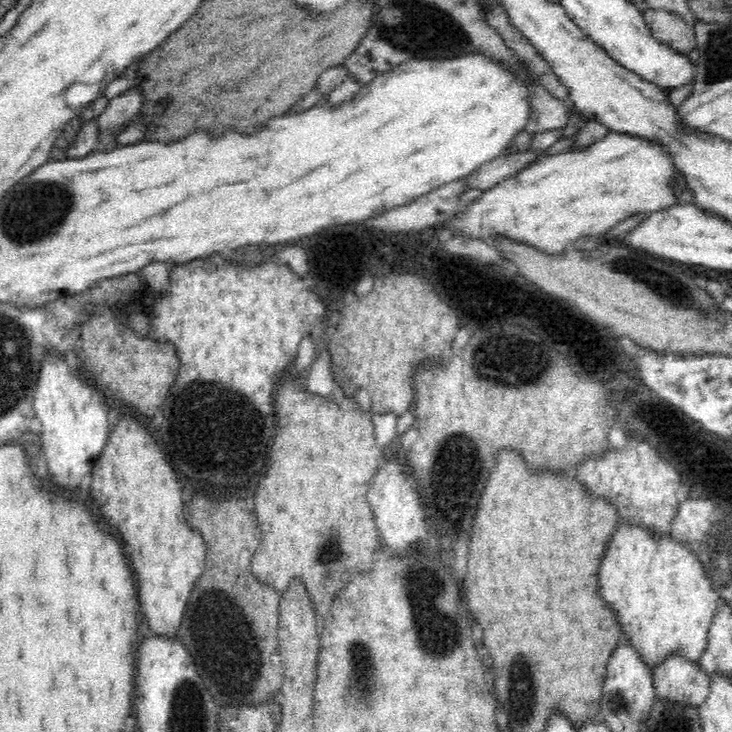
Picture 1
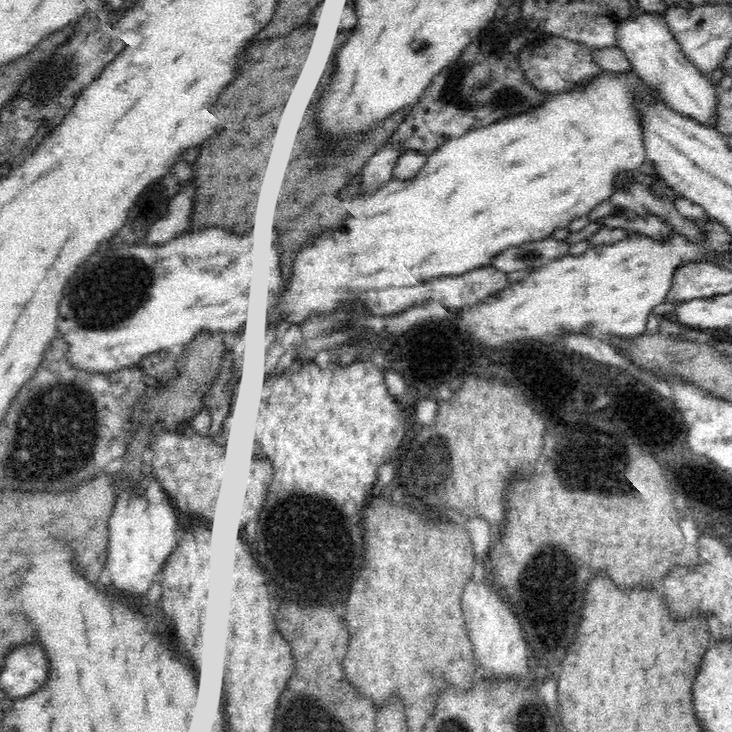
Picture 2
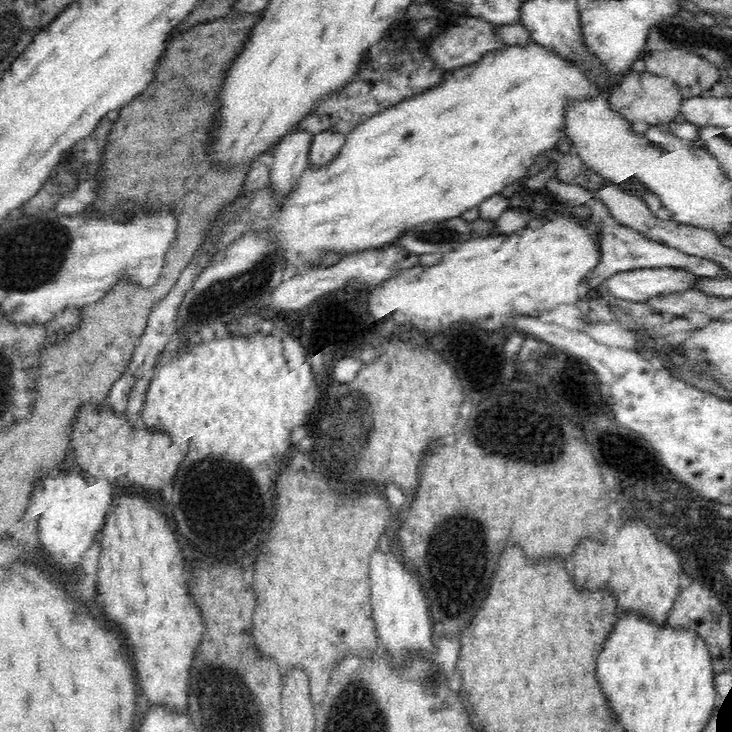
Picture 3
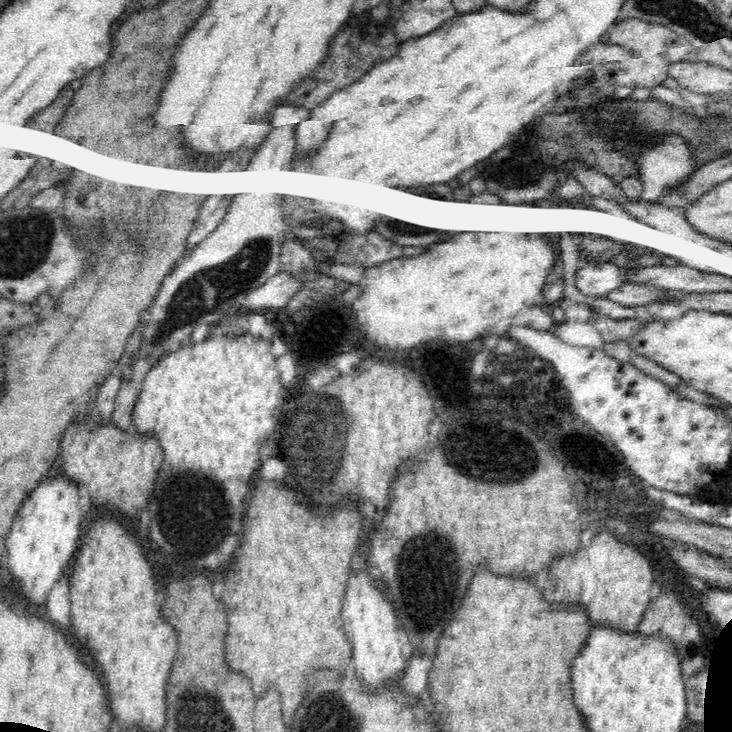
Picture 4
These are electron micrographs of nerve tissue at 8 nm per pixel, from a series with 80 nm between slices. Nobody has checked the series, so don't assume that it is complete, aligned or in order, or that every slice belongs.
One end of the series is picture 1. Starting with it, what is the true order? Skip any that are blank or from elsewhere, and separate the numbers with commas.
1, 2, 3, 4

